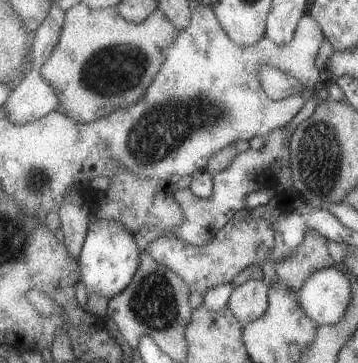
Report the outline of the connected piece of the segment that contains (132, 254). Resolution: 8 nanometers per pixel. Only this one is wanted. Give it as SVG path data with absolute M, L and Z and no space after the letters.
M91 219L78 256L80 284L88 295L113 297L130 284L138 268L138 256L138 244L128 228L116 220Z

